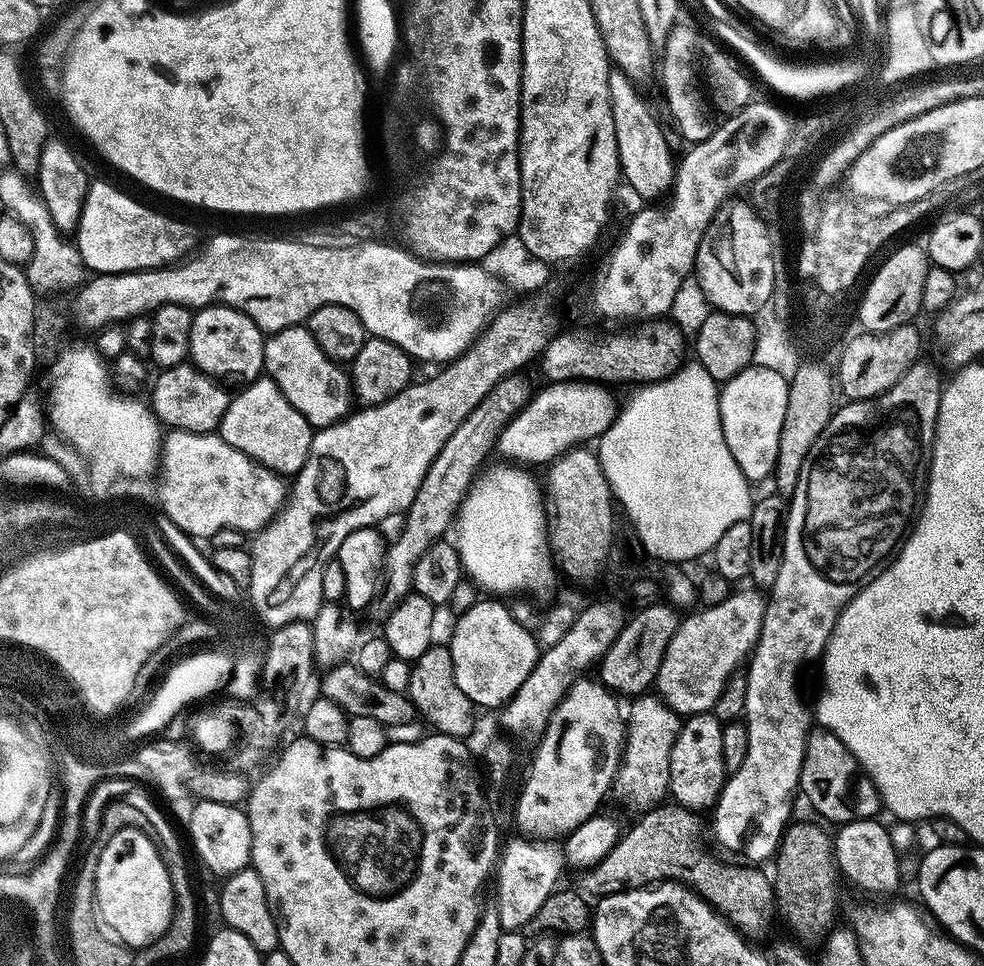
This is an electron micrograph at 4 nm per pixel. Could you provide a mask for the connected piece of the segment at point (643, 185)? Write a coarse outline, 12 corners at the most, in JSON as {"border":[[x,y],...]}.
{"border":[[626,73],[608,85],[623,183],[655,201],[674,175],[668,140]]}

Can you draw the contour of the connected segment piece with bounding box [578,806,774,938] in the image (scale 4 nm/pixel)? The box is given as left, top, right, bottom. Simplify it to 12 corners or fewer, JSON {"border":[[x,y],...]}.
{"border":[[653,806],[579,873],[588,898],[676,882],[745,937],[774,920],[762,873],[696,860],[695,811]]}

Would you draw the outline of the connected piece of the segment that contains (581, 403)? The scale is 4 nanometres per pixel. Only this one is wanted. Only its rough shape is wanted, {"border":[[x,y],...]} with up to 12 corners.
{"border":[[552,382],[495,451],[547,466],[603,436],[618,403],[598,382]]}

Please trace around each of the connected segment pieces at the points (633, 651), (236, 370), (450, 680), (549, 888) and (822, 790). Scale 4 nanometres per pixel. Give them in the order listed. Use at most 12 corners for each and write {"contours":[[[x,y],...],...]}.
{"contours":[[[641,607],[602,661],[603,683],[628,698],[657,683],[682,621]],[[213,304],[193,315],[188,354],[207,376],[261,379],[265,333]],[[433,643],[414,661],[406,695],[433,733],[468,738],[478,709],[454,658]],[[552,838],[503,845],[494,869],[501,925],[526,926],[566,869]],[[827,730],[808,733],[799,791],[832,826],[882,812],[874,782]]]}

